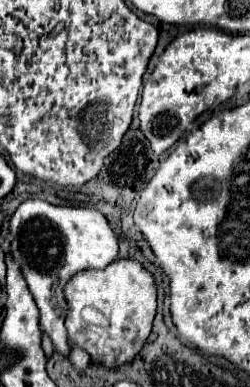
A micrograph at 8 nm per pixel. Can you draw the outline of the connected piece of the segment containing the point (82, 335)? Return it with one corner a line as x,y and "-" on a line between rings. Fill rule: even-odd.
115,259
105,269
75,273
65,285
69,305
65,327
69,343
91,355
91,365
119,369
135,359
151,333
157,311
157,289
153,275
133,259

